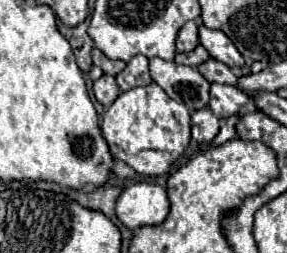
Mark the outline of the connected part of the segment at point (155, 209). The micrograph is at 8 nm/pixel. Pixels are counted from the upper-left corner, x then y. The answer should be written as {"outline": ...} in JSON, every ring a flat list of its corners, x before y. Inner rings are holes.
{"outline":[[133,183,117,199,117,217,129,229,159,225,169,213,167,191,155,183]]}

